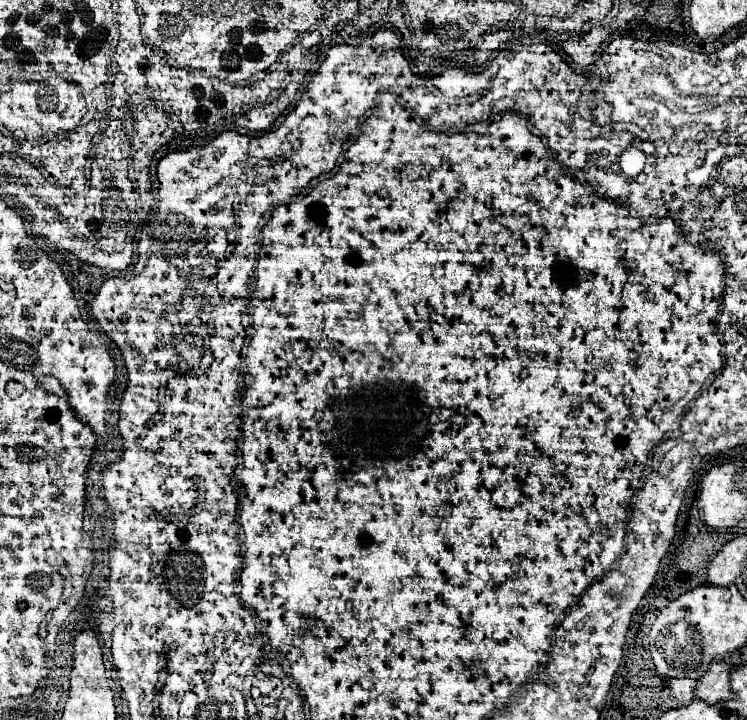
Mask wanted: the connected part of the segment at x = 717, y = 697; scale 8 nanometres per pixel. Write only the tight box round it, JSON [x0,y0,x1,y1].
[695,662,731,704]

